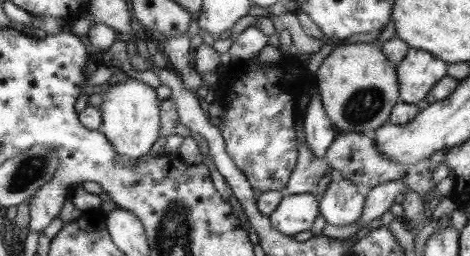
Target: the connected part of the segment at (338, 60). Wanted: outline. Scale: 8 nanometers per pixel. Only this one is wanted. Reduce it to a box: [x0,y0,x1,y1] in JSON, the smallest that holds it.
[315,38,401,133]

